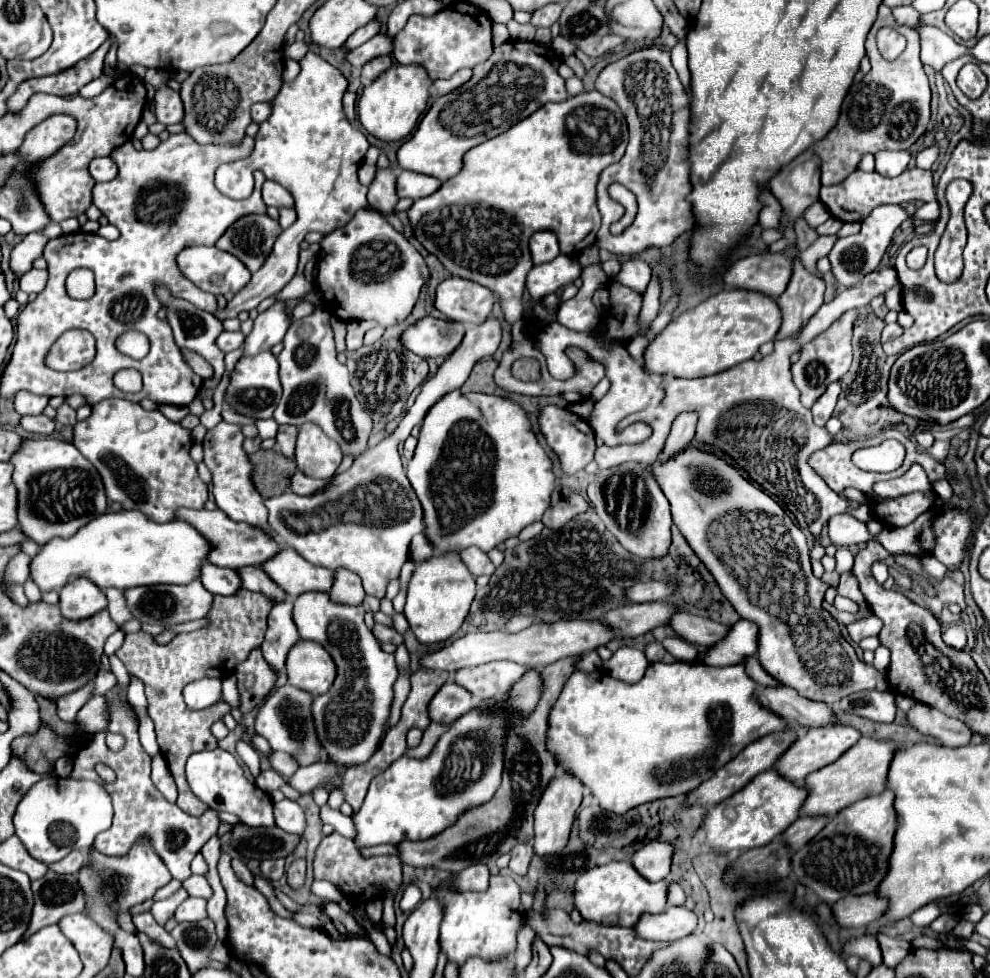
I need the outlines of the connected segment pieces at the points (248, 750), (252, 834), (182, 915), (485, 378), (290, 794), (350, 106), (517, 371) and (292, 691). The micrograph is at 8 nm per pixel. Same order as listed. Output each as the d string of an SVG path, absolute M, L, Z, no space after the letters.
M239 741L237 743L237 755L243 759L243 763L251 769L251 773L253 773L253 777L257 777L257 751L249 745L249 743L245 743L245 741Z
M243 823L231 829L231 847L247 859L277 859L287 857L299 843L297 835L285 833L279 827L249 827Z
M187 897L175 911L175 921L183 923L183 921L201 921L207 917L205 911L207 901L199 899L199 897Z
M481 359L469 379L465 381L465 385L461 387L463 393L469 393L469 391L479 391L479 393L499 393L501 395L501 389L497 389L495 381L493 381L493 373L495 373L495 361L493 359Z
M261 771L259 777L255 779L255 785L257 785L259 789L263 789L265 793L271 793L271 791L279 789L279 791L283 791L283 795L285 795L287 799L295 799L295 801L297 801L297 799L301 797L301 793L295 791L295 789L287 783L287 779L285 779L283 775L279 775L277 771Z
M345 93L345 97L343 97L343 109L351 123L355 121L355 99L357 99L355 93Z
M517 359L513 363L513 375L519 379L533 379L539 381L541 379L541 371L539 371L539 361L537 359Z
M285 683L283 687L275 689L263 705L257 709L255 717L255 731L257 735L265 737L273 751L285 751L289 753L299 765L313 765L323 759L323 747L319 745L319 737L315 733L315 721L311 713L313 695L303 693L301 689L295 689L293 685Z

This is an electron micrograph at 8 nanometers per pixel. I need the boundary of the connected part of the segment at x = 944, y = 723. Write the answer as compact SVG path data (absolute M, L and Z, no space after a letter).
M917 703L909 713L909 725L925 735L933 735L941 741L941 745L947 747L963 747L971 743L971 729L963 725L963 721L953 719L937 711L935 707L927 707L923 703Z

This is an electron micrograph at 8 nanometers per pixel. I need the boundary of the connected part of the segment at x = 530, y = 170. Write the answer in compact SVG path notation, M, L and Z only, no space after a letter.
M599 91L579 93L563 103L547 103L531 117L507 129L507 133L469 149L463 157L463 169L443 183L433 195L417 199L407 211L417 241L433 253L451 275L471 279L489 287L501 299L505 319L513 325L521 319L521 295L525 277L531 271L529 237L535 231L551 231L557 235L561 253L577 255L581 249L595 243L601 225L597 209L597 177L599 173L617 163L627 147L627 121L621 109Z

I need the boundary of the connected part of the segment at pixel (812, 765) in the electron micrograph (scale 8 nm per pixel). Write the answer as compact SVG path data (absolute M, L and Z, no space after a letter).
M833 725L833 727L819 727L819 729L809 729L805 735L797 737L791 747L779 755L775 761L773 769L785 777L787 781L801 783L811 771L817 771L819 767L825 767L827 763L833 763L839 755L843 755L849 747L853 747L861 739L861 733L849 725Z

